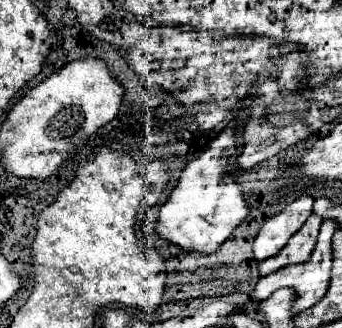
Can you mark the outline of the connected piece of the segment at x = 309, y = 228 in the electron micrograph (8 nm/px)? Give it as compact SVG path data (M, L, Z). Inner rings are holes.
M311 213L311 217L305 221L305 225L289 239L289 243L275 257L269 257L267 261L259 263L259 273L267 275L275 269L281 269L283 265L307 261L307 257L311 255L311 249L317 243L319 227L321 227L321 217Z

